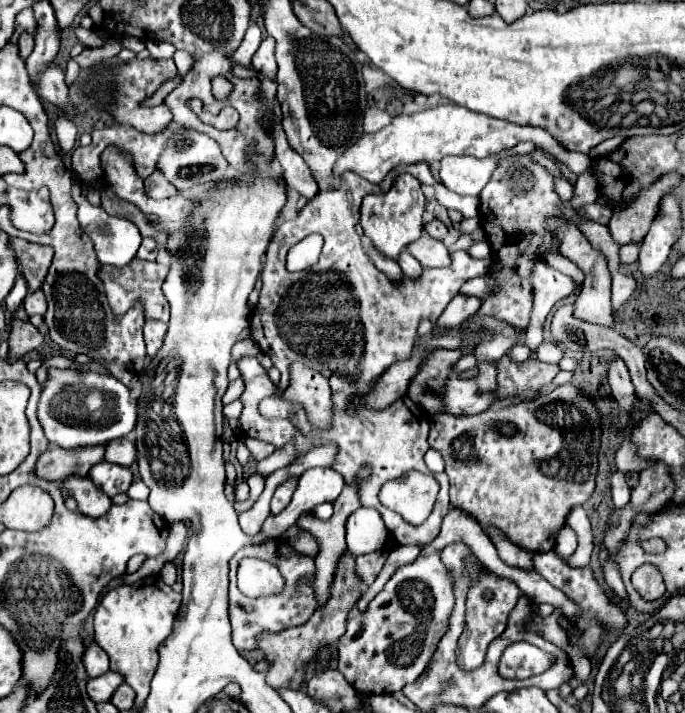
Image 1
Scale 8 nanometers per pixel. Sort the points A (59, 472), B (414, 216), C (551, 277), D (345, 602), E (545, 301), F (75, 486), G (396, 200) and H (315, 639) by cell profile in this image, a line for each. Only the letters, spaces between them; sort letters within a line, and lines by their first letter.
A
B G
C E
D H
F

